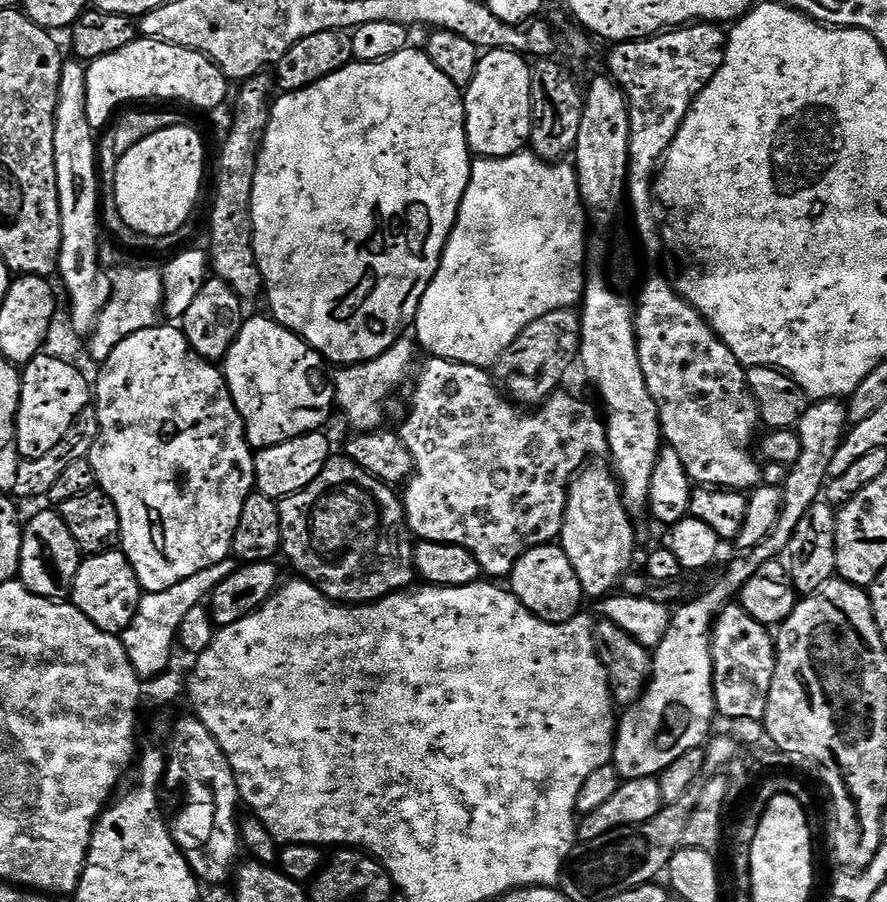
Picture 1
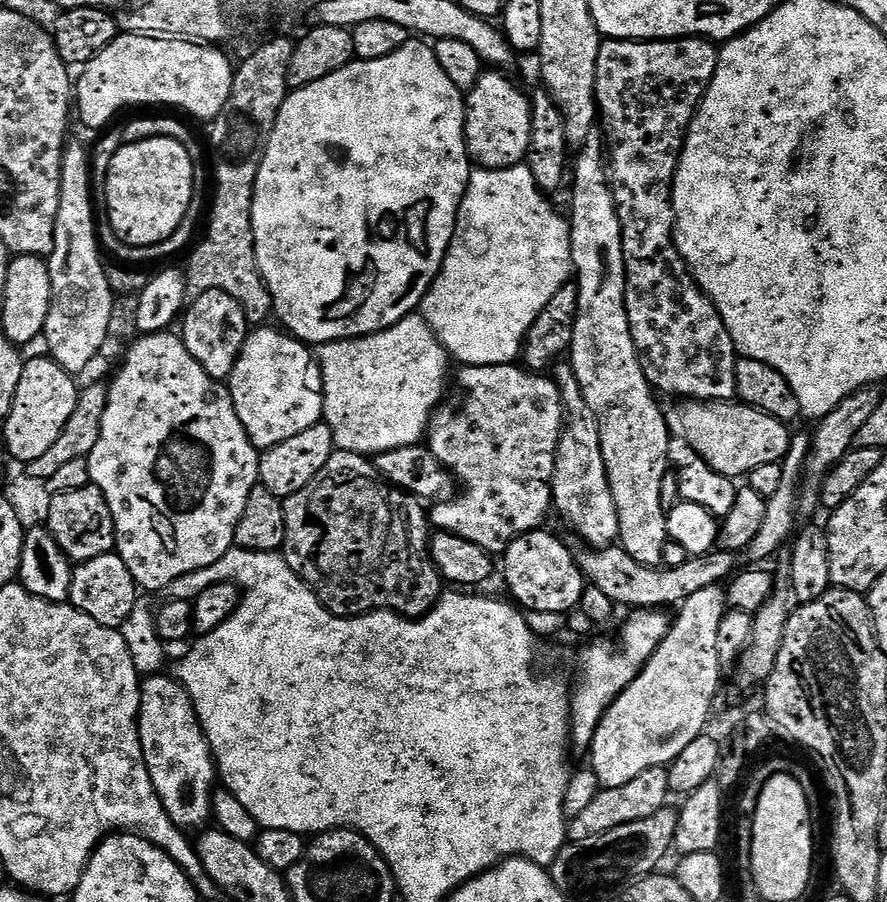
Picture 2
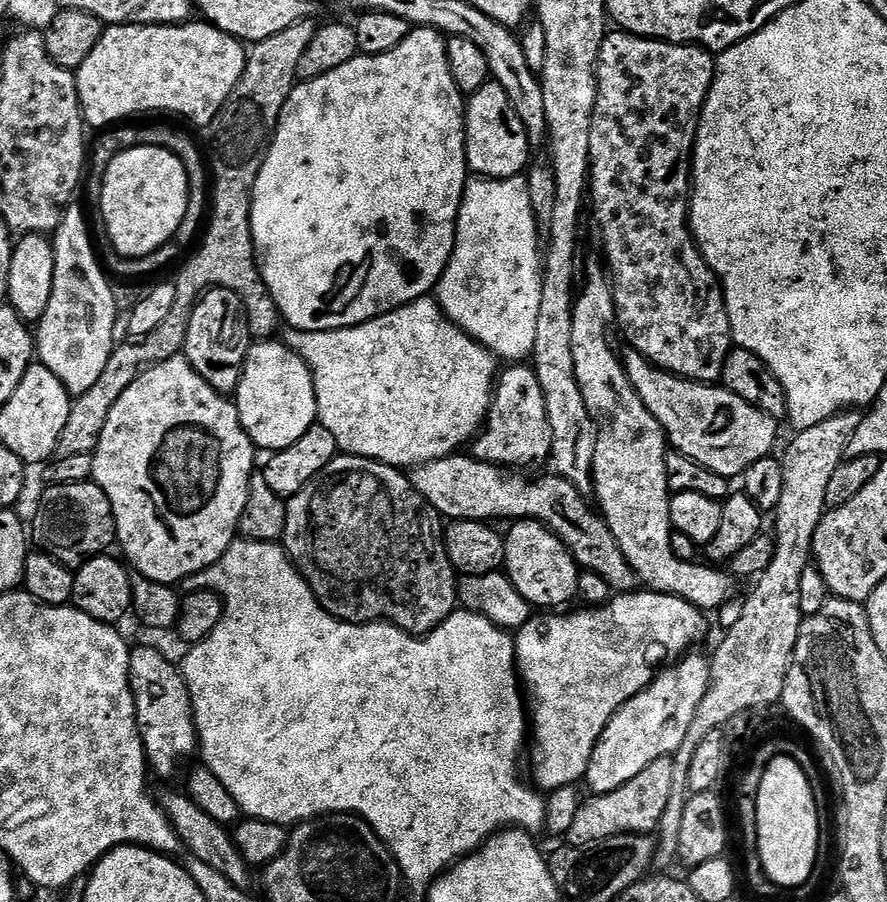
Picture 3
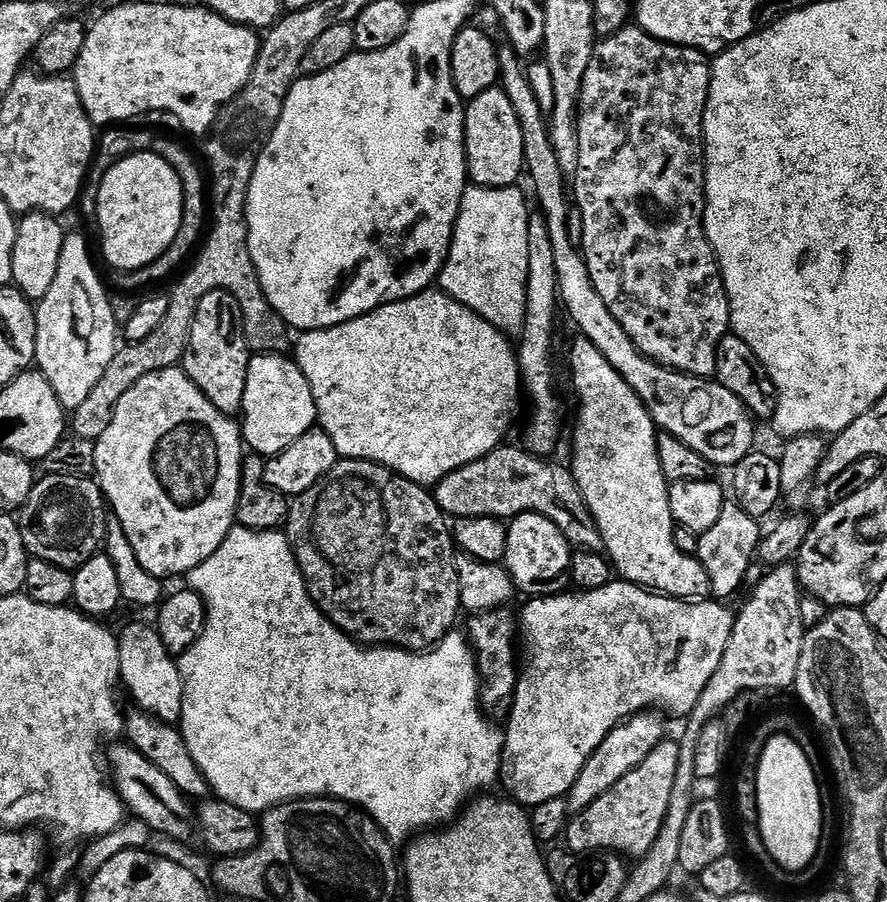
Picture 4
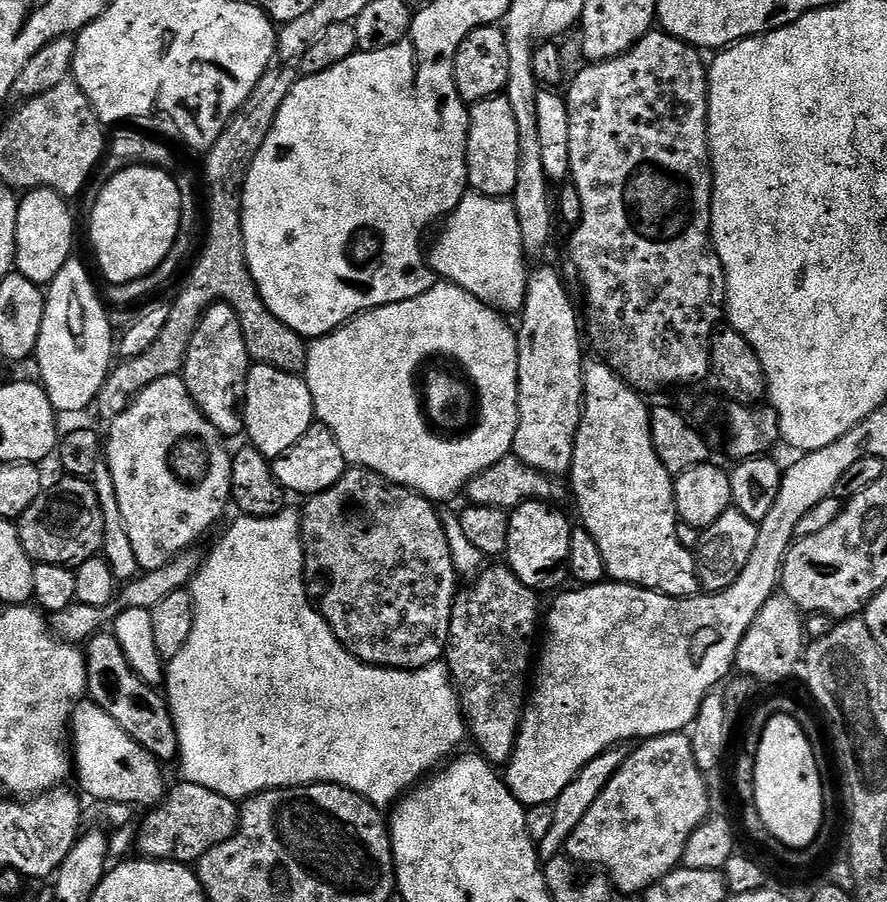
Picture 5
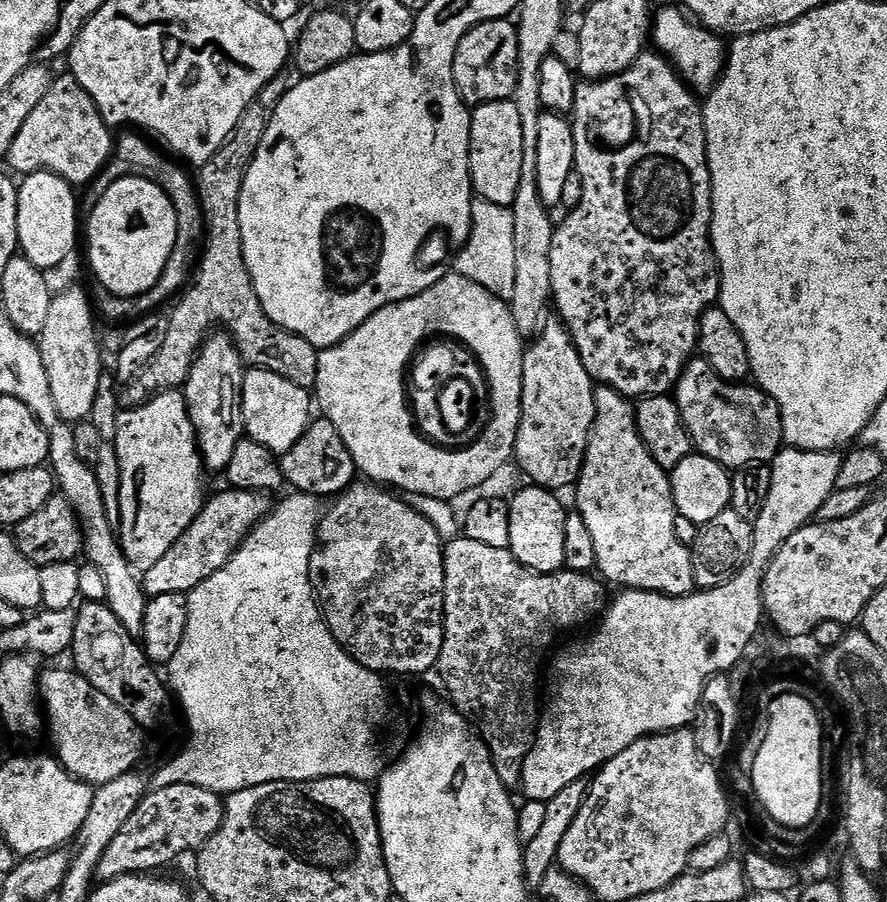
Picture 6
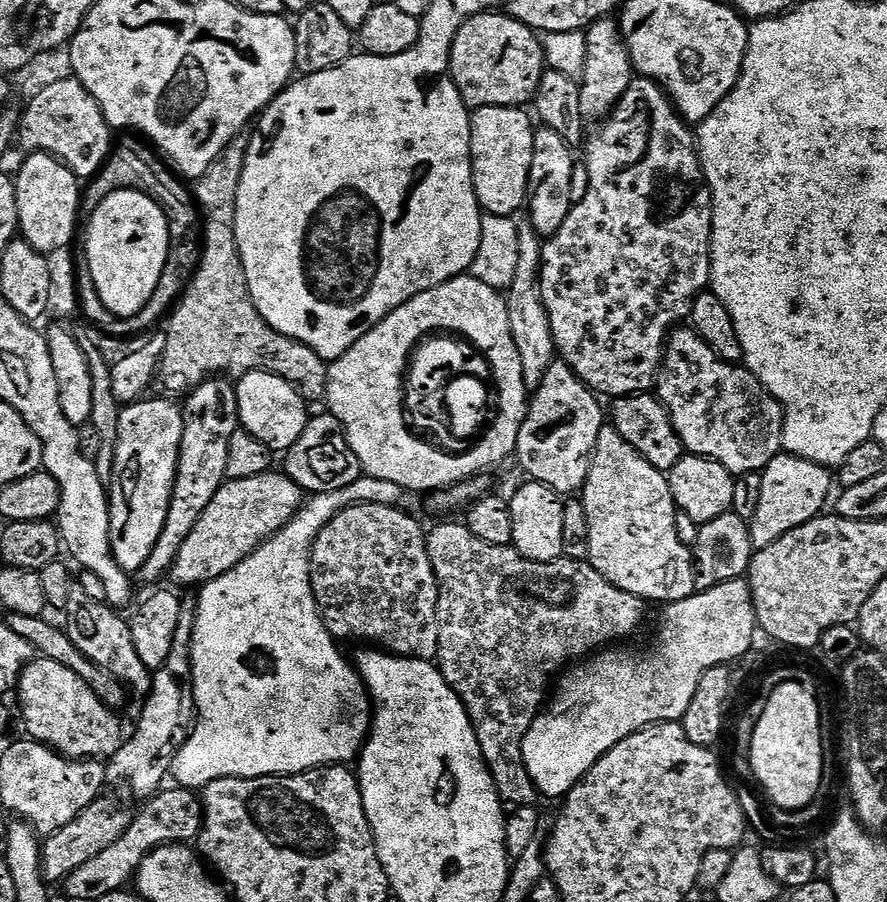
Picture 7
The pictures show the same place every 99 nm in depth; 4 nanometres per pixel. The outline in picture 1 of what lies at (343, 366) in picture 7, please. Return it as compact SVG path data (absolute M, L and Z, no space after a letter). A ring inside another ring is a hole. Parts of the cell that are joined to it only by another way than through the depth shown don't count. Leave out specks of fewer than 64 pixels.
M407 339L396 340L394 346L390 346L390 350L386 350L378 358L367 360L365 364L349 364L341 367L337 376L335 373L334 400L339 411L341 408L345 418L356 427L353 429L360 432L379 429L383 425L380 423L384 420L384 399L387 398L388 391L398 387L408 375L408 379L413 375L418 348L411 339Z

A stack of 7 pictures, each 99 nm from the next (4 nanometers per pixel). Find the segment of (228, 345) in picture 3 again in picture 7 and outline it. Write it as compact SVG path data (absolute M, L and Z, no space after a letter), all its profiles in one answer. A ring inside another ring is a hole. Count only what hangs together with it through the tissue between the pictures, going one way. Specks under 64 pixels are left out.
M228 378L203 380L194 391L188 393L182 404L182 411L184 433L166 526L162 526L162 534L158 534L158 542L150 558L146 558L144 567L140 569L139 579L156 580L163 572L164 575L171 573L174 558L178 558L178 550L182 550L182 542L186 542L186 537L190 530L194 530L198 518L202 518L202 510L210 506L210 498L214 498L214 494L218 494L218 490L224 485L230 438L234 430L240 427L236 385Z

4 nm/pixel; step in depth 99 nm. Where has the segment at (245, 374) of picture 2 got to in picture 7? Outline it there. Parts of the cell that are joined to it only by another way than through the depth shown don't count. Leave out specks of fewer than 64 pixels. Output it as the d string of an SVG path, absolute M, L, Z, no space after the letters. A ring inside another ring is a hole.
M251 372L235 381L238 398L238 414L240 427L250 430L254 438L266 442L273 453L284 454L302 438L302 430L306 430L310 419L309 405L282 378L269 372Z

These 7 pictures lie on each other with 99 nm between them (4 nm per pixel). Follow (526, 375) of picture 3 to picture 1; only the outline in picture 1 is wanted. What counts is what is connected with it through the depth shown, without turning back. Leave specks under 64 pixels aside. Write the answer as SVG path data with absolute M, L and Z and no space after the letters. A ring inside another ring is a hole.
M437 356L425 359L425 361L424 365L422 365L423 363L419 365L414 376L416 385L412 388L412 405L408 408L408 417L401 422L400 428L398 427L400 440L412 455L412 475L408 477L402 488L404 517L408 520L408 531L417 541L442 542L470 550L470 554L474 554L474 558L478 558L478 566L485 577L511 577L514 566L518 562L518 558L522 558L522 554L526 554L532 548L537 548L543 544L559 541L566 502L568 501L568 486L572 483L573 476L591 461L588 460L591 456L605 455L608 452L608 429L605 421L599 411L596 413L590 405L583 404L578 397L571 396L570 393L564 392L565 390L553 392L535 410L521 410L497 387L494 383L493 373L488 368L470 366Z

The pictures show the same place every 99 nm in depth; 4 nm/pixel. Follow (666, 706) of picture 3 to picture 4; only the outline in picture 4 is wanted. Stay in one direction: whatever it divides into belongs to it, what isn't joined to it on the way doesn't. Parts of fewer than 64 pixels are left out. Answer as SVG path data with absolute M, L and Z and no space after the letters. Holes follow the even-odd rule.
M649 710L619 724L606 738L606 742L602 742L602 746L598 746L598 750L594 750L594 754L586 762L586 766L582 766L582 774L578 774L574 786L568 791L566 797L569 813L586 811L594 802L598 802L598 798L602 798L602 794L606 794L606 790L618 786L618 782L622 778L626 778L626 774L630 774L630 770L634 770L642 762L646 762L650 752L666 738L663 719L665 720L663 715Z

